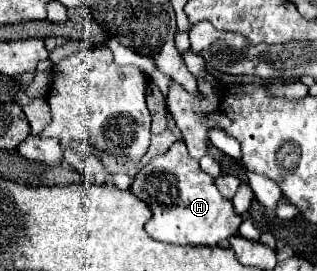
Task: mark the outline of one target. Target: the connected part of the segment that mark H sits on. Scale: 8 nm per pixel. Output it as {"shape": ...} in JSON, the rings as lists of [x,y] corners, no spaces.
{"shape":[[[175,141],[165,155],[143,165],[131,183],[131,193],[153,209],[147,233],[163,243],[219,245],[231,235],[237,235],[241,225],[241,215],[237,215],[233,203],[219,193],[215,179],[199,167],[199,161],[189,157],[185,141]]]}

